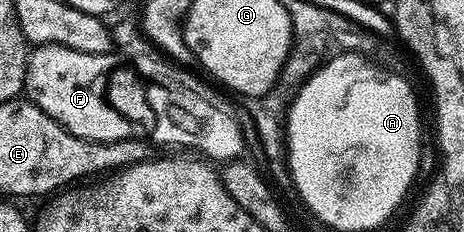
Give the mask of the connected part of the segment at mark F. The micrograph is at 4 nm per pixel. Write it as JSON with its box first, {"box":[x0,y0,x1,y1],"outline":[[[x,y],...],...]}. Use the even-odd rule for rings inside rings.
{"box":[26,43,244,161],"outline":[[[52,43],[36,46],[27,56],[26,98],[78,138],[93,137],[107,143],[116,133],[138,136],[138,103],[143,102],[149,110],[155,111],[152,144],[159,145],[169,136],[191,139],[191,149],[203,150],[202,154],[211,161],[230,161],[244,154],[243,131],[229,112],[219,111],[218,105],[210,103],[199,91],[164,81],[144,82],[131,69],[119,72],[119,61],[120,56],[115,53],[81,53]]]}

